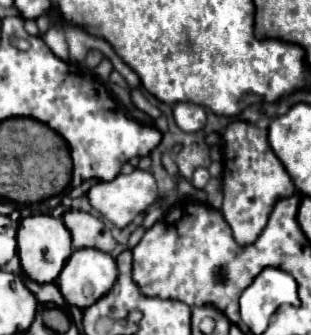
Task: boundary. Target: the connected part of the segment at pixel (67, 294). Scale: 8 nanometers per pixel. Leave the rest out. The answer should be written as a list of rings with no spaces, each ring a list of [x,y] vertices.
[[[96,248],[74,250],[58,276],[58,288],[70,306],[88,308],[100,300],[118,278],[116,260]]]

